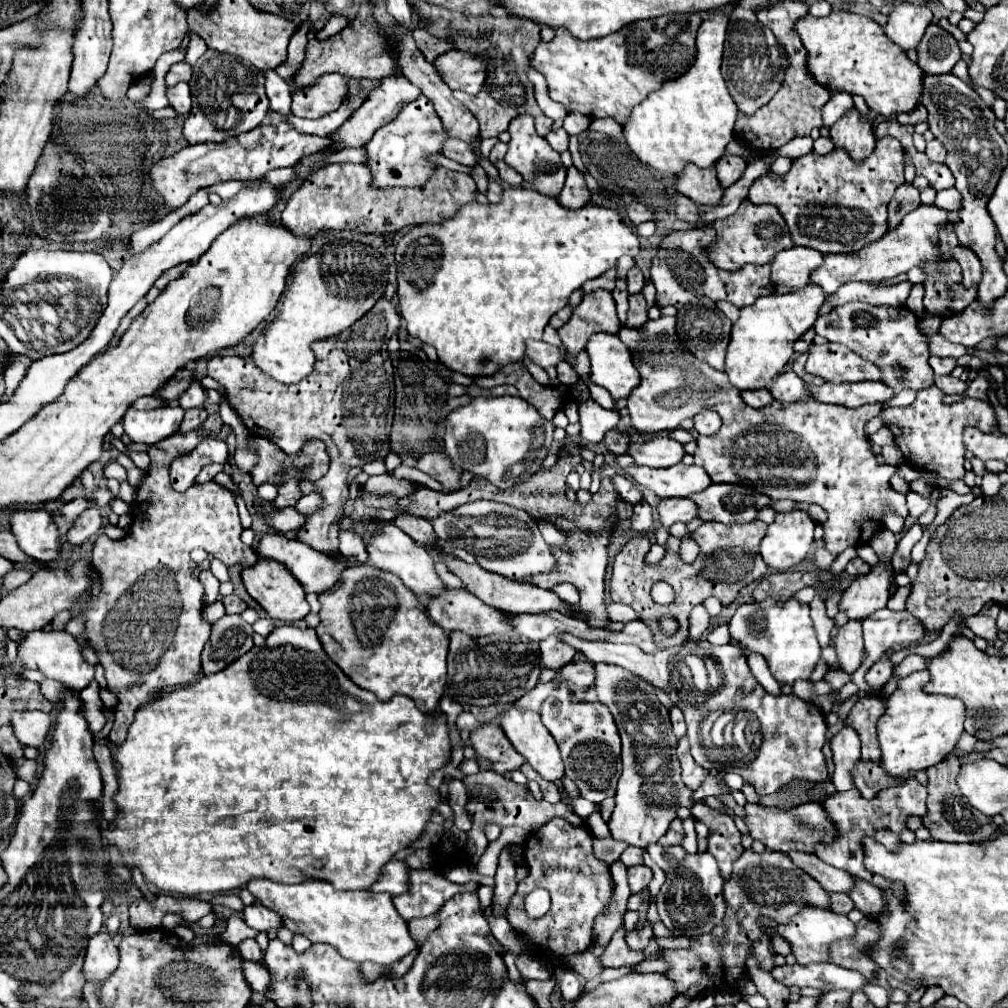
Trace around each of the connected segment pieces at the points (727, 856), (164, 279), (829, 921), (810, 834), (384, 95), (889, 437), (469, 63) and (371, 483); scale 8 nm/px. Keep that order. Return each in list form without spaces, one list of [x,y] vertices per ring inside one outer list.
[[[697,802],[691,808],[691,814],[697,816],[703,824],[709,826],[711,836],[709,836],[709,852],[717,858],[721,874],[725,876],[725,880],[731,876],[731,866],[733,862],[743,854],[743,846],[741,846],[741,832],[737,830],[735,822],[731,816],[723,816],[719,812],[715,812],[713,808],[705,806],[703,802]]]
[[[181,264],[181,266],[175,266],[175,268],[171,268],[171,270],[167,270],[165,274],[161,274],[161,278],[155,282],[155,286],[159,288],[159,290],[163,290],[169,282],[173,282],[173,280],[177,280],[183,272],[185,272],[185,268],[187,268],[189,264]]]
[[[805,906],[805,910],[801,910],[801,914],[793,916],[793,922],[789,922],[787,926],[769,926],[769,930],[773,930],[773,934],[769,934],[769,938],[779,934],[781,938],[785,938],[789,942],[791,952],[799,964],[809,964],[809,962],[825,962],[829,958],[829,954],[827,954],[829,944],[833,940],[853,936],[855,924],[847,916],[839,916],[831,910],[817,910],[817,906]]]
[[[807,802],[789,810],[765,808],[761,804],[745,804],[743,820],[747,824],[751,838],[763,842],[769,850],[775,852],[789,852],[789,850],[813,852],[817,842],[833,842],[835,838],[835,824],[827,818],[825,810],[817,802]]]
[[[387,76],[381,80],[381,84],[371,92],[369,100],[357,110],[357,114],[353,114],[335,134],[331,134],[331,140],[335,144],[341,146],[365,146],[365,142],[369,142],[369,138],[385,124],[389,124],[393,118],[397,118],[397,114],[401,112],[403,106],[407,106],[409,102],[413,102],[417,96],[421,94],[419,86],[413,86],[405,76]]]
[[[883,426],[883,427],[879,428],[879,430],[877,430],[877,432],[875,432],[875,434],[873,434],[873,436],[871,436],[871,440],[873,440],[873,442],[875,442],[875,444],[882,447],[887,444],[893,443],[894,436],[893,436],[891,430],[889,430],[889,428],[887,428],[886,426]]]
[[[451,50],[439,56],[433,66],[451,90],[463,90],[471,96],[475,96],[487,80],[487,62],[471,52]]]
[[[389,474],[381,476],[371,476],[365,482],[365,492],[367,494],[395,494],[395,496],[405,496],[405,492],[411,490],[411,480],[397,480]]]

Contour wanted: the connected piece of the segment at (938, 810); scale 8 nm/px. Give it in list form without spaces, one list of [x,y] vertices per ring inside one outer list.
[[[951,752],[949,758],[945,758],[945,762],[927,770],[927,778],[929,778],[927,808],[929,808],[929,814],[925,814],[925,818],[921,818],[923,826],[931,832],[931,836],[935,840],[941,840],[941,842],[983,842],[983,840],[989,840],[997,832],[997,826],[993,824],[993,820],[989,816],[981,814],[973,806],[969,806],[967,798],[957,790],[955,778],[959,774],[959,766],[961,766],[959,756],[955,752]]]

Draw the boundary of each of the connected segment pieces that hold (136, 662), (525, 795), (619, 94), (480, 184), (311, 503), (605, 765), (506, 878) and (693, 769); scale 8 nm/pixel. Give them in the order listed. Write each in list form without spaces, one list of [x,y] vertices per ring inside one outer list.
[[[177,432],[157,446],[147,450],[151,466],[143,476],[131,502],[131,526],[129,534],[121,540],[111,540],[105,534],[99,534],[93,546],[95,568],[101,570],[101,592],[97,596],[87,596],[81,604],[81,618],[85,618],[85,634],[99,656],[101,666],[105,668],[107,688],[119,696],[115,708],[115,724],[109,732],[111,742],[123,742],[127,738],[127,728],[133,722],[135,710],[153,700],[155,694],[165,692],[171,684],[191,684],[201,674],[201,650],[209,640],[211,626],[203,620],[203,586],[199,578],[189,570],[191,550],[203,548],[210,557],[223,562],[227,567],[239,564],[249,568],[257,562],[253,548],[241,542],[241,520],[233,494],[215,482],[193,484],[185,492],[175,492],[171,488],[169,466],[175,458],[189,454],[203,438],[197,438],[197,432]]]
[[[481,770],[473,776],[465,776],[463,778],[463,784],[467,788],[467,804],[465,804],[465,810],[473,822],[469,834],[467,834],[467,844],[465,844],[465,854],[467,858],[477,864],[481,854],[485,852],[489,840],[485,836],[485,825],[487,823],[497,824],[499,827],[504,828],[507,826],[519,826],[527,832],[533,832],[533,830],[539,830],[545,822],[549,822],[549,818],[565,818],[567,822],[573,822],[573,826],[583,826],[585,822],[581,818],[577,818],[577,814],[565,804],[565,802],[557,802],[557,804],[551,804],[547,800],[535,800],[529,792],[527,792],[527,786],[523,784],[515,784],[513,780],[497,774],[497,772],[491,772],[491,770]]]
[[[699,14],[689,16],[659,16],[655,20],[639,20],[627,24],[619,32],[613,32],[603,38],[579,40],[573,38],[567,30],[555,30],[555,38],[551,42],[541,42],[535,50],[531,66],[539,70],[549,84],[549,96],[563,104],[567,112],[581,112],[591,118],[615,118],[619,124],[625,124],[631,110],[641,104],[653,90],[661,88],[665,80],[673,80],[681,76],[693,64],[697,54],[695,48],[695,32],[701,24]]]
[[[475,164],[473,170],[471,170],[471,176],[473,176],[475,184],[477,184],[477,190],[479,190],[481,194],[485,194],[485,192],[487,192],[487,174],[485,174],[485,170],[483,170],[479,164]]]
[[[311,492],[311,494],[303,496],[303,498],[295,504],[295,508],[297,508],[297,512],[309,516],[309,514],[313,514],[313,512],[319,508],[319,502],[321,502],[321,496],[319,496],[317,492]]]
[[[577,658],[563,666],[555,674],[555,680],[559,684],[543,702],[541,720],[561,750],[565,776],[577,784],[583,798],[599,804],[607,796],[615,796],[617,778],[621,776],[621,738],[613,714],[597,700],[593,686],[595,670],[587,658]]]
[[[501,850],[499,868],[497,868],[497,874],[495,874],[497,884],[495,884],[495,896],[493,896],[493,914],[505,914],[509,898],[517,890],[515,866],[517,864],[513,862],[513,858],[509,858],[509,854],[505,854],[505,850]]]
[[[683,736],[683,738],[679,740],[677,758],[679,758],[681,770],[683,770],[683,772],[681,772],[681,780],[685,782],[685,786],[687,786],[689,790],[697,790],[697,788],[701,786],[701,782],[707,778],[709,770],[701,768],[701,766],[693,760],[693,756],[691,756],[691,752],[689,752],[689,740],[687,740],[687,736]]]

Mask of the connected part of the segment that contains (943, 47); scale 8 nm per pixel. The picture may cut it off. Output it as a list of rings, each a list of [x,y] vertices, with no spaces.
[[[931,24],[917,46],[917,62],[925,74],[949,74],[961,60],[957,40],[941,26]]]

